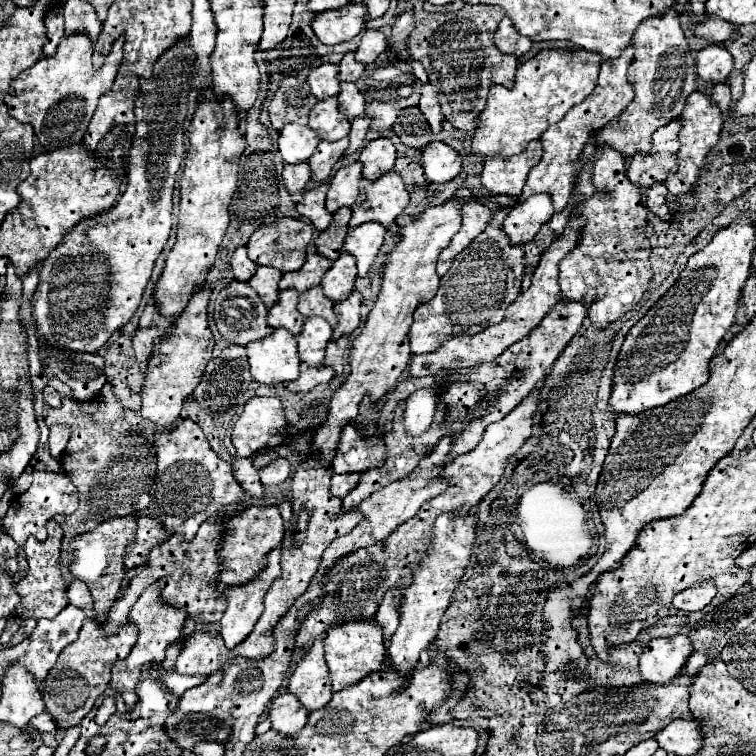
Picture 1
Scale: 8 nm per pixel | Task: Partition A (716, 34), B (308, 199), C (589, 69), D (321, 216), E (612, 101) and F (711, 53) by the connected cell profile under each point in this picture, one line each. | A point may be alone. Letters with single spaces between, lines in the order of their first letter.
A
B D
C
E
F

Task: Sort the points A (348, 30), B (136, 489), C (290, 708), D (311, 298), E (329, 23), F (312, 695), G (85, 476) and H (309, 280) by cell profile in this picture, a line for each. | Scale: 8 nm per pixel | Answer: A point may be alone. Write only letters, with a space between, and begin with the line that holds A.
A E
B G
C
D
F
H

